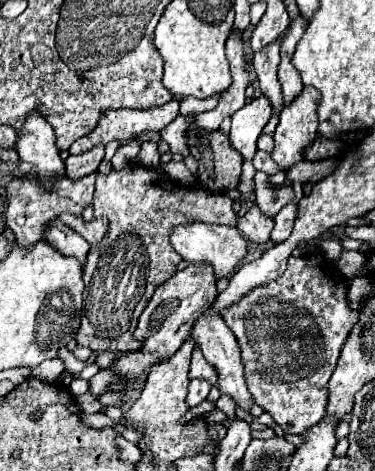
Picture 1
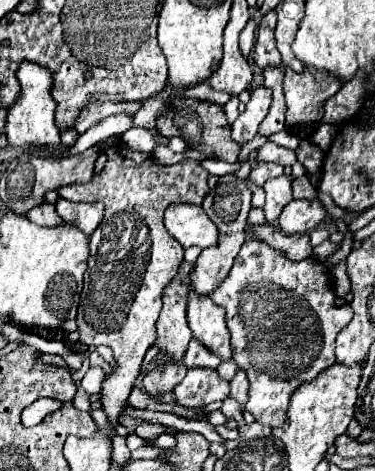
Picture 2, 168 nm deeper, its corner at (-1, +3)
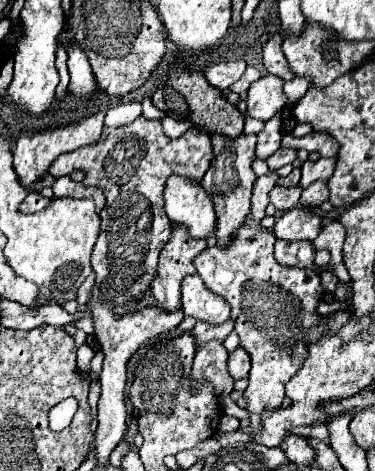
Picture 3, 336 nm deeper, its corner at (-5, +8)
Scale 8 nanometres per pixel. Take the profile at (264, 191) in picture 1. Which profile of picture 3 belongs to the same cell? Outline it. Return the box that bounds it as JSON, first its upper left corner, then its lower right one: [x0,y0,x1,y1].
[270,186,300,212]

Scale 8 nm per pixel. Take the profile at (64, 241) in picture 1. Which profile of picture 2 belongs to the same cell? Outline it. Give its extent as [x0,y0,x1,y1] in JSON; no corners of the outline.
[26,203,62,227]

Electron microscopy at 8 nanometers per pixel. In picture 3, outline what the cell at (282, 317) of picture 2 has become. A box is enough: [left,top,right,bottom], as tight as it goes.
[194,226,352,416]

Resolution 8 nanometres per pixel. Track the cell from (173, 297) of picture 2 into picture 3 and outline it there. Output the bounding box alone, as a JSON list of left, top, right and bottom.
[150,228,206,310]

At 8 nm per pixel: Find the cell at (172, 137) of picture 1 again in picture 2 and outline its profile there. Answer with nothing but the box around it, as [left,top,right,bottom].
[200,159,241,177]

